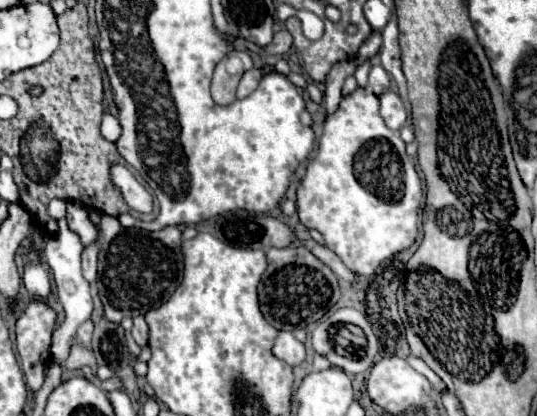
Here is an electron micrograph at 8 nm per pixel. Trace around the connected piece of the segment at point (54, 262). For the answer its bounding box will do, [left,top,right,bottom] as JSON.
[45,220,93,364]

